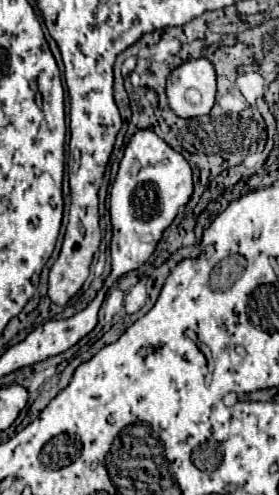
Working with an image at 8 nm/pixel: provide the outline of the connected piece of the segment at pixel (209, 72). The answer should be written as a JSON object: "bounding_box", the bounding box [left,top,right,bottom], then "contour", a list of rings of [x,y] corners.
{"bounding_box":[166,59,216,117],"contour":[[[208,59],[186,61],[176,67],[166,83],[166,95],[178,117],[200,117],[210,113],[216,95],[216,73]]]}

